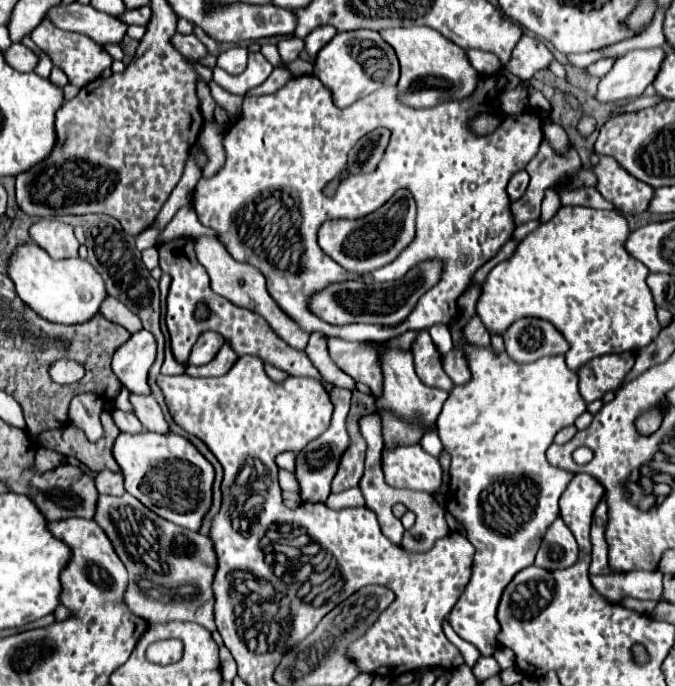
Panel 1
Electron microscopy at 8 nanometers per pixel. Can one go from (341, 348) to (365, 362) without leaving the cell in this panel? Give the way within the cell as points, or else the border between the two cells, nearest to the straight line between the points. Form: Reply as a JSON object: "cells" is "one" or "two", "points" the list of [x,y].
{"cells":"one","points":[[355,348]]}

